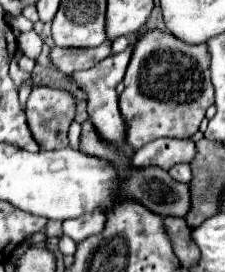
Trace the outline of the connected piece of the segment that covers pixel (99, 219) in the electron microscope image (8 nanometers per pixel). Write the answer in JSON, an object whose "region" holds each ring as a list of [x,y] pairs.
{"region":[[[92,212],[92,214],[84,214],[84,216],[76,218],[76,220],[64,220],[62,230],[72,240],[82,242],[88,236],[102,234],[104,226],[106,226],[106,216],[102,212]]]}

